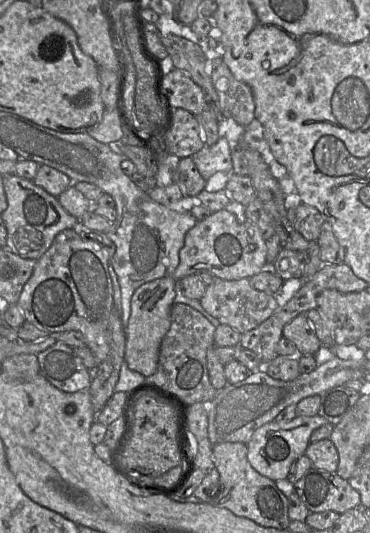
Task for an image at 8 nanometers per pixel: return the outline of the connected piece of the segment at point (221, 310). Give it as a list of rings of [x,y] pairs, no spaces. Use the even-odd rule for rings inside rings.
[[[248,278],[218,279],[214,284],[207,286],[199,302],[207,313],[215,317],[220,324],[227,325],[240,334],[258,327],[279,308],[274,296],[252,287]]]

